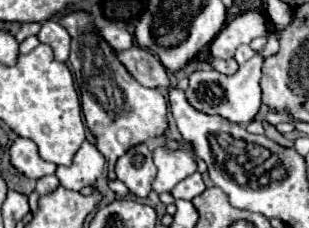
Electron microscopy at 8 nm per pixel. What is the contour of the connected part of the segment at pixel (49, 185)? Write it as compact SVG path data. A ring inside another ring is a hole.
M46 175L46 177L38 179L38 183L36 183L36 191L38 191L40 195L50 195L58 185L60 185L60 181L56 179L56 175Z

